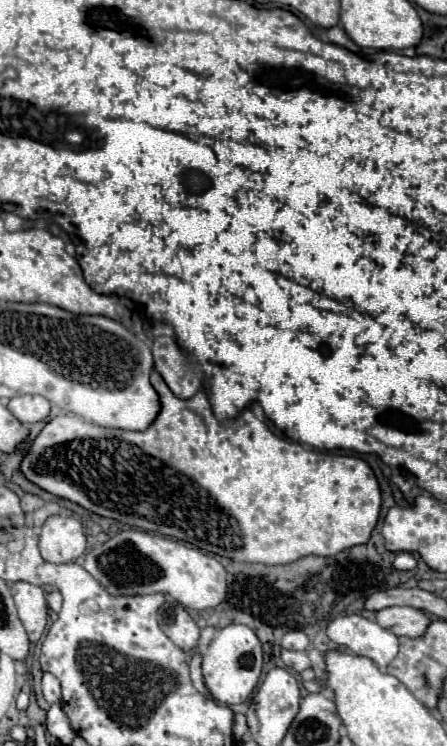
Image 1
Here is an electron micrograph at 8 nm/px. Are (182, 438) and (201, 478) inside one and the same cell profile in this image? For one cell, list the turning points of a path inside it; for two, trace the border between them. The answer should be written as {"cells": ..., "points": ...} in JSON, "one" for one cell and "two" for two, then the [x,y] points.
{"cells":"one","points":[[176,461]]}

